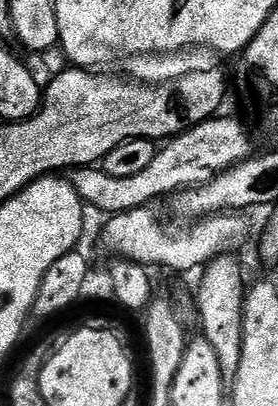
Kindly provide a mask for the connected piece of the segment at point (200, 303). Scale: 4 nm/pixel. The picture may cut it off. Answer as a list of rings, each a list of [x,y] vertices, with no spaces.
[[[235,255],[214,257],[202,270],[199,290],[195,293],[195,309],[199,312],[201,335],[213,347],[217,354],[217,363],[221,363],[221,375],[224,382],[234,382],[241,365],[243,350],[243,269]]]

